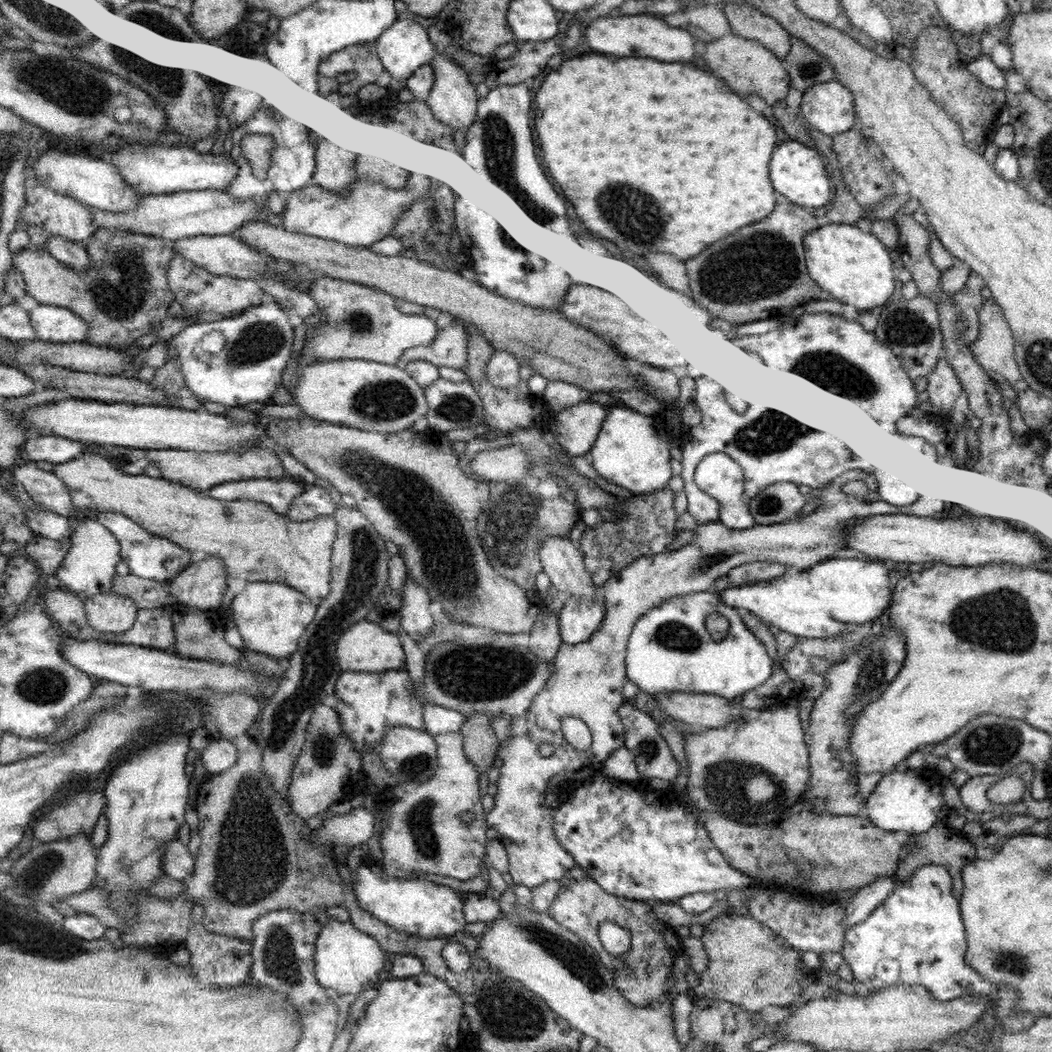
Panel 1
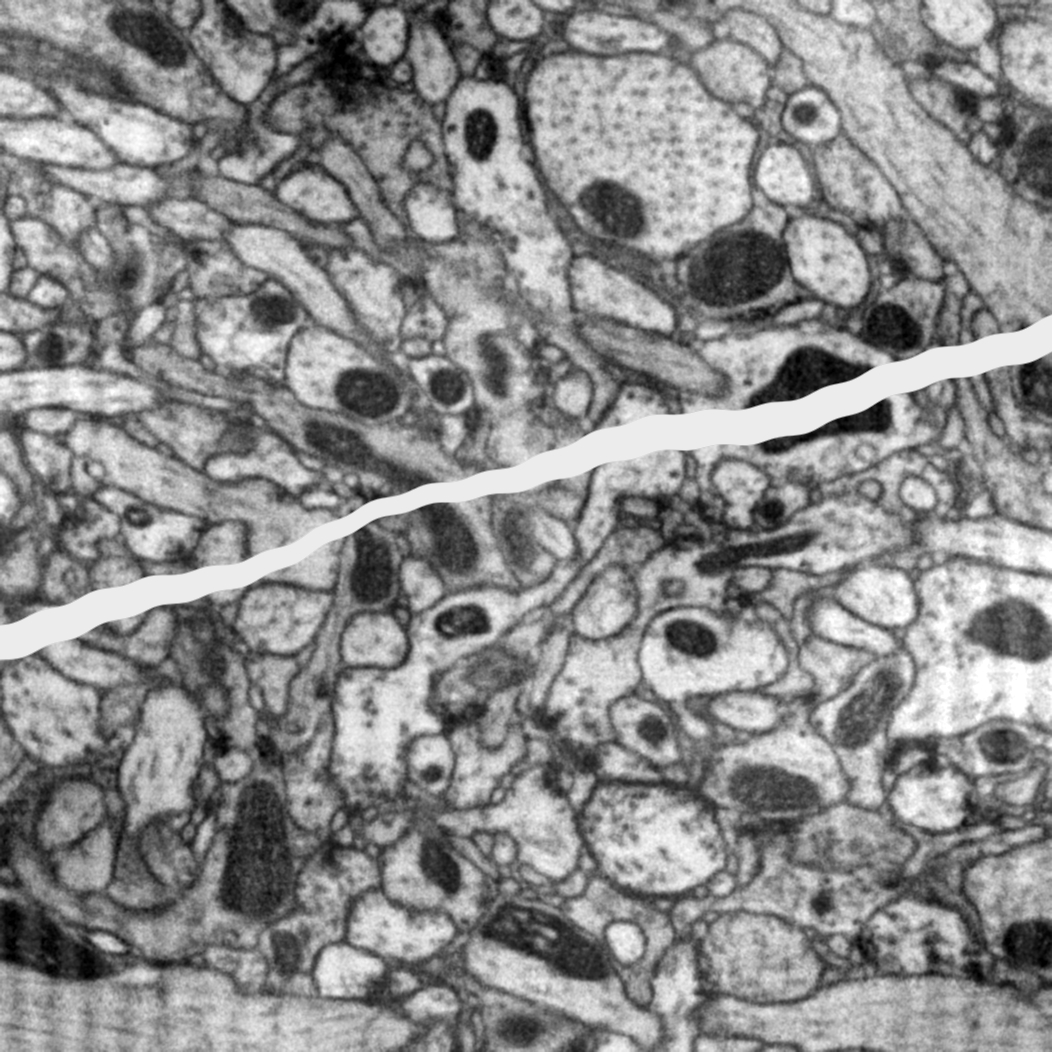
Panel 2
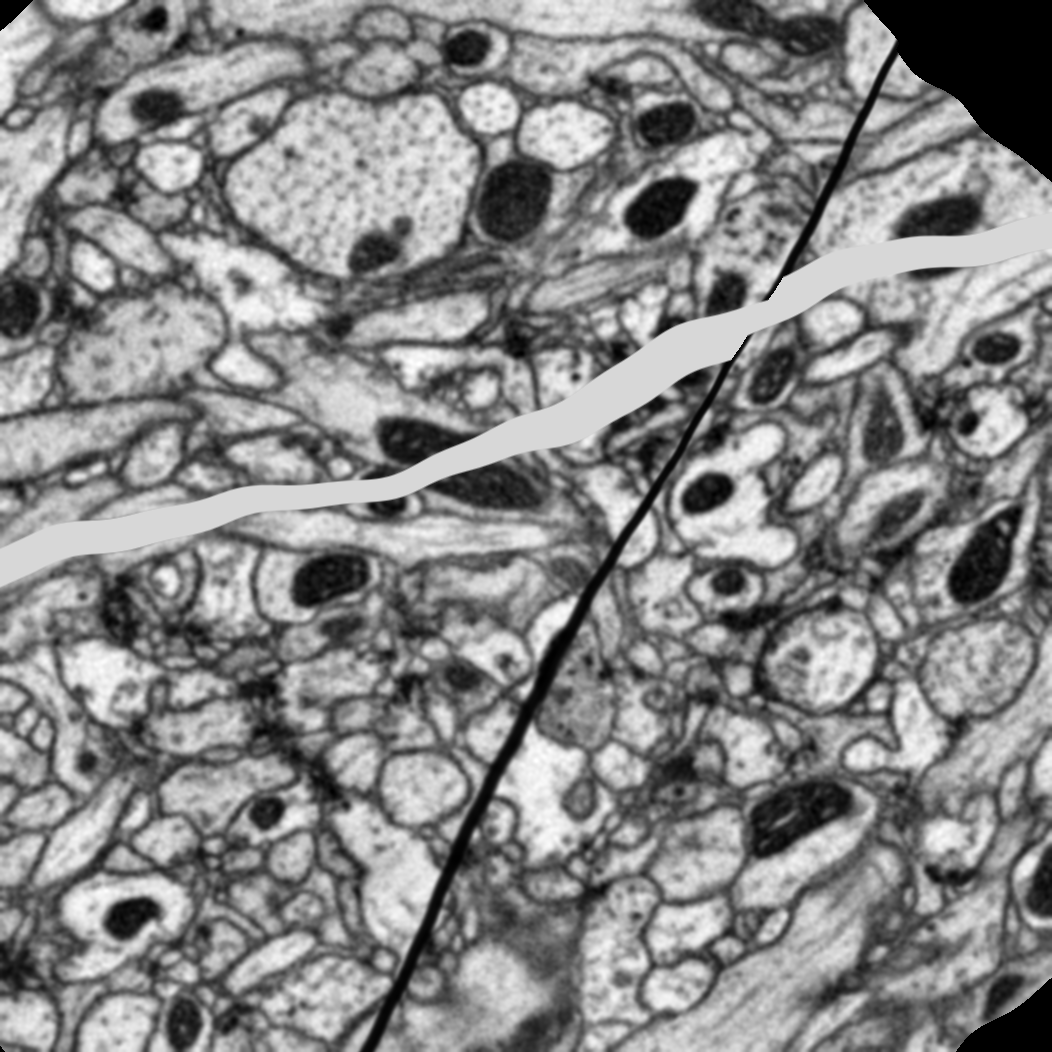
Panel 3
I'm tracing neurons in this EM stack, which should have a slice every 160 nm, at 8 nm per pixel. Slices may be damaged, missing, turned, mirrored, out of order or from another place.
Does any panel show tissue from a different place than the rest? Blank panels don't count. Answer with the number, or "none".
none

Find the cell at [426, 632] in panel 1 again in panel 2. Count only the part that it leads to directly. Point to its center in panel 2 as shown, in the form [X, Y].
[421, 583]

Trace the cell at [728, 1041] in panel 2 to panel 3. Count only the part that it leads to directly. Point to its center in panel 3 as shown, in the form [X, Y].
[1013, 787]

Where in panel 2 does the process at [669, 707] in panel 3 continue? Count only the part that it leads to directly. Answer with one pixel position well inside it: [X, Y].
[477, 771]

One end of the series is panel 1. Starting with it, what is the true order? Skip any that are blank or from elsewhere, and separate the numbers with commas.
1, 2, 3

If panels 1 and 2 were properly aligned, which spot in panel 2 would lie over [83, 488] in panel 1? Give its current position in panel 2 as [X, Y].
[85, 459]

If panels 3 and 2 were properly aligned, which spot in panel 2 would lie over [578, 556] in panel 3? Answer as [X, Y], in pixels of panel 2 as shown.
[548, 565]

